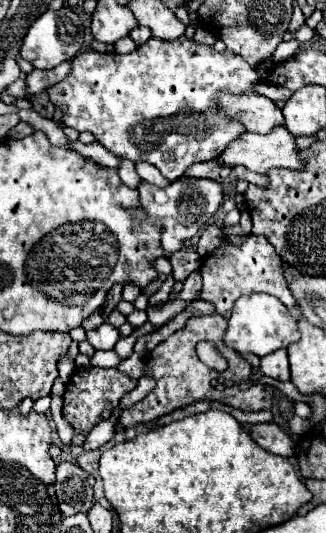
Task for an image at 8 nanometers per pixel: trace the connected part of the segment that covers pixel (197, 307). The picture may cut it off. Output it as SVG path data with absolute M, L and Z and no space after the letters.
M201 299L192 300L190 302L190 306L186 304L186 308L184 308L184 312L186 311L199 311L202 314L213 314L216 310L212 304L209 302L204 302Z

